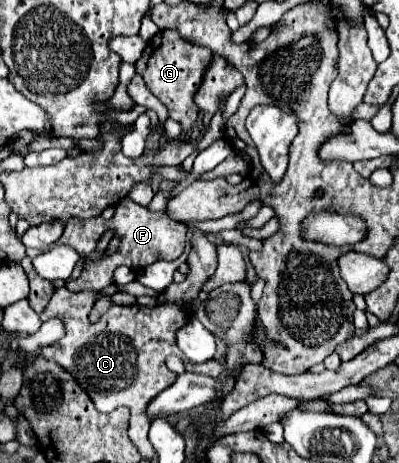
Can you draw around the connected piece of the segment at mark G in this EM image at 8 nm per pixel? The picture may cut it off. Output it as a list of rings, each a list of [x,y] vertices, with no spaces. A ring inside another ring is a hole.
[[[158,31],[146,45],[142,57],[136,61],[136,73],[142,75],[146,87],[166,105],[168,115],[184,127],[184,133],[180,137],[186,137],[186,131],[194,125],[198,117],[198,107],[194,103],[194,95],[198,87],[202,85],[204,73],[212,61],[210,49],[202,49],[196,45],[190,45],[174,31]]]

